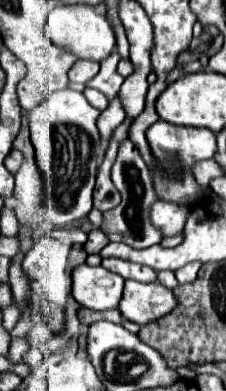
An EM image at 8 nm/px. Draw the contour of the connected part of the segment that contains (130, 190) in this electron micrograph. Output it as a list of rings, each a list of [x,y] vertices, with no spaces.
[[[129,139],[121,141],[117,161],[111,171],[111,179],[121,193],[121,203],[119,203],[119,207],[103,213],[105,221],[101,225],[101,231],[111,241],[123,241],[125,245],[129,245],[133,249],[145,249],[155,243],[161,243],[161,231],[157,231],[157,227],[153,227],[153,223],[149,223],[149,207],[153,207],[153,203],[159,201],[157,193],[153,191],[153,179],[151,179],[151,173],[149,173],[145,161],[141,159],[137,147]]]

